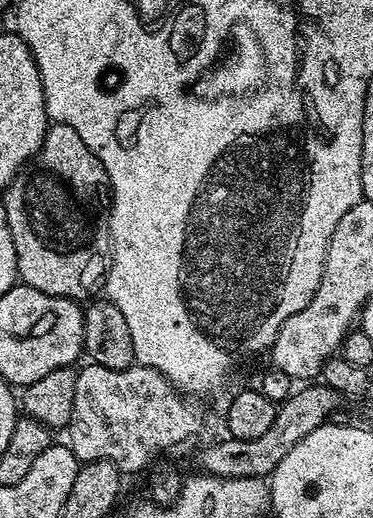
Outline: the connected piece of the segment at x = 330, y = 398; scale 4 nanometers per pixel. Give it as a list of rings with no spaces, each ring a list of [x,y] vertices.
[[[307,384],[304,390],[296,389],[291,397],[276,409],[275,419],[269,432],[257,436],[257,440],[241,440],[230,436],[224,437],[224,442],[216,446],[207,446],[199,454],[202,473],[216,474],[218,478],[249,478],[266,479],[285,460],[293,444],[301,444],[313,428],[322,426],[330,416],[341,406],[341,396],[333,389],[322,384]]]

